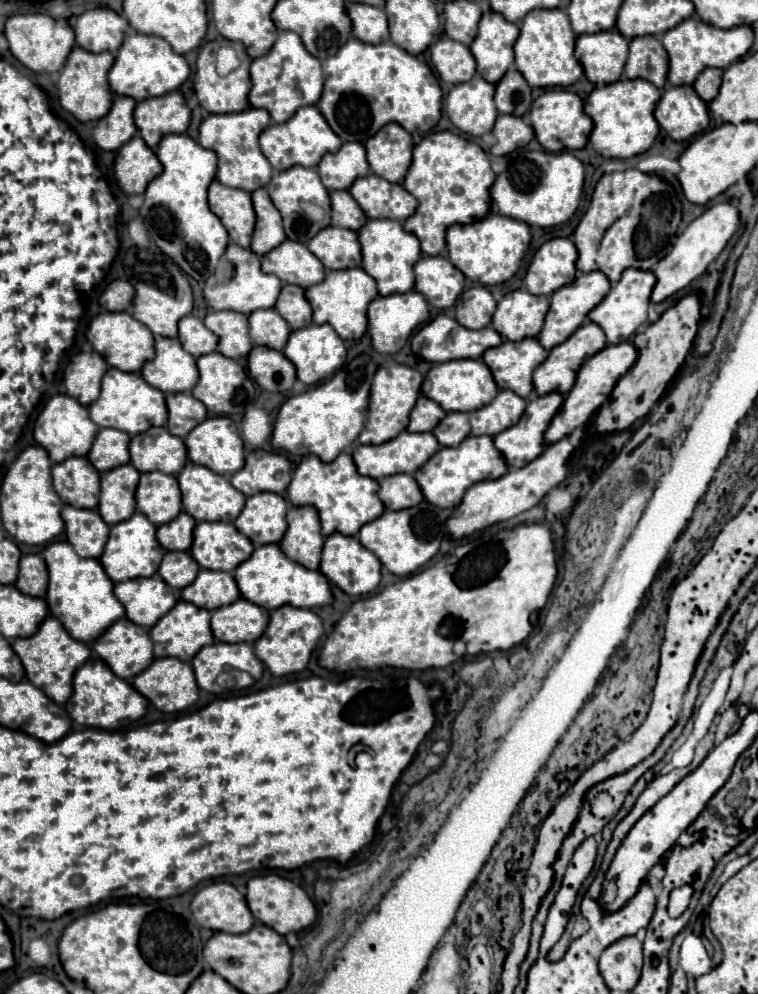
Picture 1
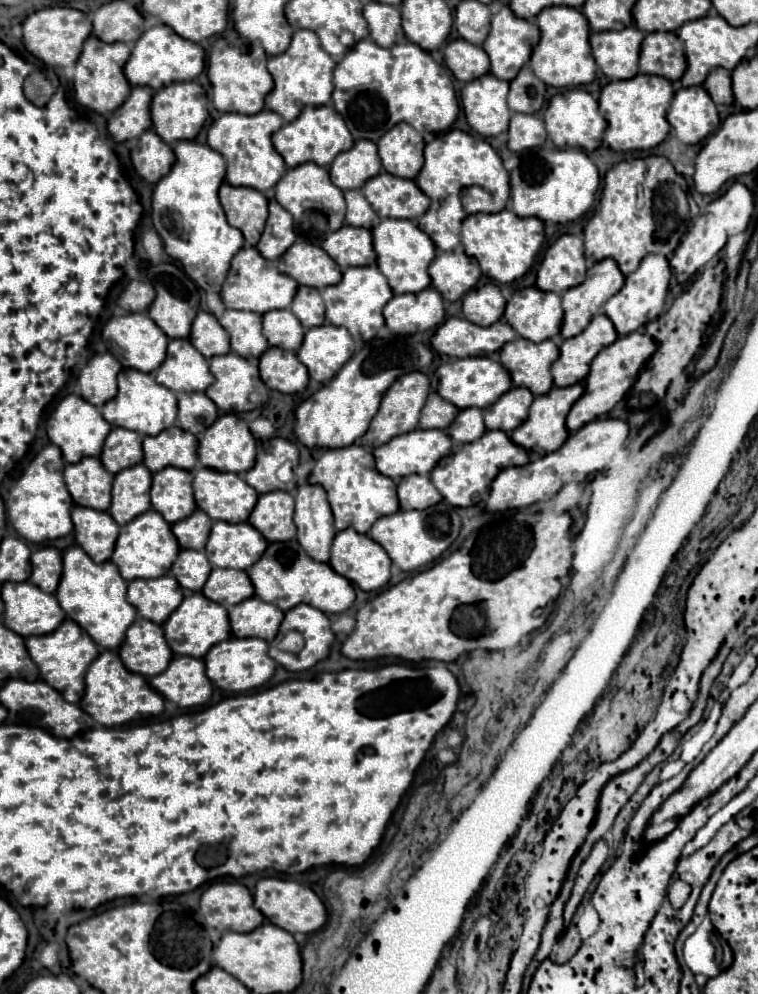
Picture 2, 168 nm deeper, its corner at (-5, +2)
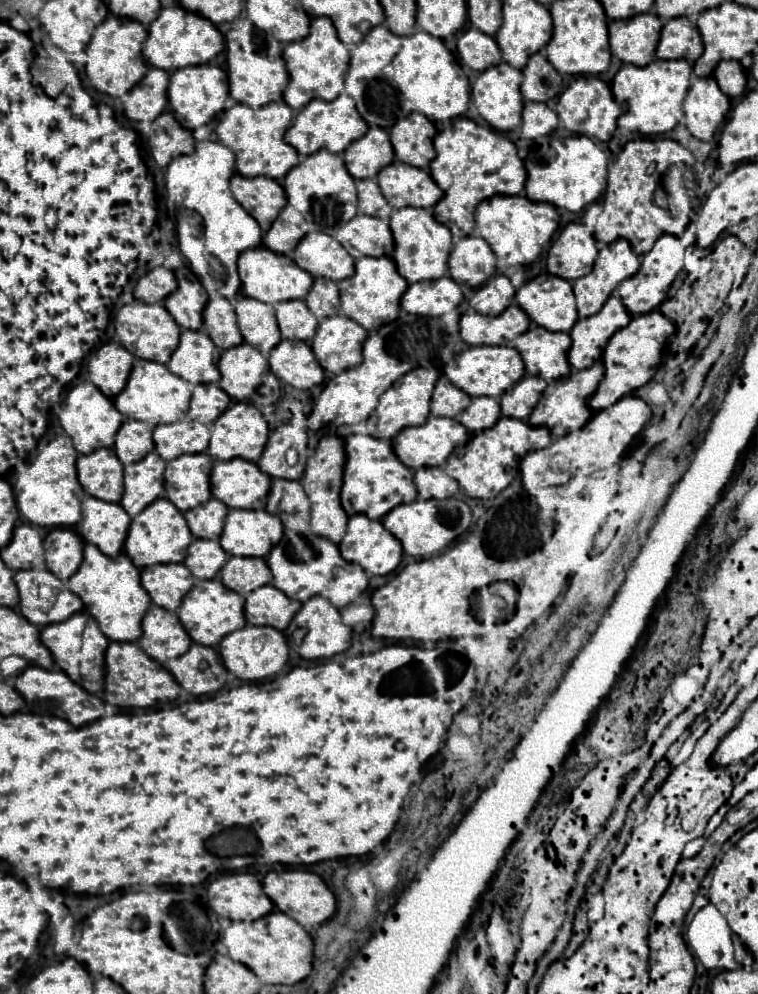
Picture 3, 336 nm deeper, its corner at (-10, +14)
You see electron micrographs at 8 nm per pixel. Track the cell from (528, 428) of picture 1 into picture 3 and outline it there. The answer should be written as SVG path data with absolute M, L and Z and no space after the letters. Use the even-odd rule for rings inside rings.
M587 368L587 370L573 370L571 374L557 378L549 384L547 394L541 396L541 402L535 406L535 410L529 414L527 424L531 426L545 426L553 438L563 436L571 430L577 430L579 426L583 426L589 416L591 410L587 410L587 396L597 388L599 384L599 370L597 368Z

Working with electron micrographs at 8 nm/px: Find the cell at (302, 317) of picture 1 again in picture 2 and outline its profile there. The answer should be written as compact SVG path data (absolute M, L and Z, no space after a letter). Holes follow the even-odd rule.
M300 286L298 294L290 306L290 310L294 312L294 316L302 322L302 326L314 328L314 326L322 326L324 324L324 302L322 302L322 294L316 288L308 288L308 286Z

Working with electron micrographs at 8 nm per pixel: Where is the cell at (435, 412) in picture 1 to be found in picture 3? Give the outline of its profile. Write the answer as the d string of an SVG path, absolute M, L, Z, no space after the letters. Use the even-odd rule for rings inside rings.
M439 378L431 396L431 414L457 418L459 412L471 402L467 394L463 394L457 386L453 386L447 378Z

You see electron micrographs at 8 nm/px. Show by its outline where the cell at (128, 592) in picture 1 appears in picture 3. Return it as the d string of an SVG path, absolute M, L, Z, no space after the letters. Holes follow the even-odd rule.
M155 564L141 570L141 586L153 604L177 610L181 598L193 584L193 574L185 564Z

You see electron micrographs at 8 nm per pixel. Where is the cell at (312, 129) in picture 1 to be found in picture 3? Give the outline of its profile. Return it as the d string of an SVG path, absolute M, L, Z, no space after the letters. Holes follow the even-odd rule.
M339 94L333 100L321 100L321 98L311 98L307 106L295 112L289 128L283 134L283 140L291 144L299 154L311 154L319 148L325 148L329 152L343 152L355 138L363 136L367 130L367 124L355 110L355 100L347 94Z

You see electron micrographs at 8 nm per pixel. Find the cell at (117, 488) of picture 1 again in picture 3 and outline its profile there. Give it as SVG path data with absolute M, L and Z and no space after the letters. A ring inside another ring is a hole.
M149 452L139 462L125 466L123 496L119 504L127 510L129 516L135 516L149 502L163 494L163 470L165 460L155 452Z

